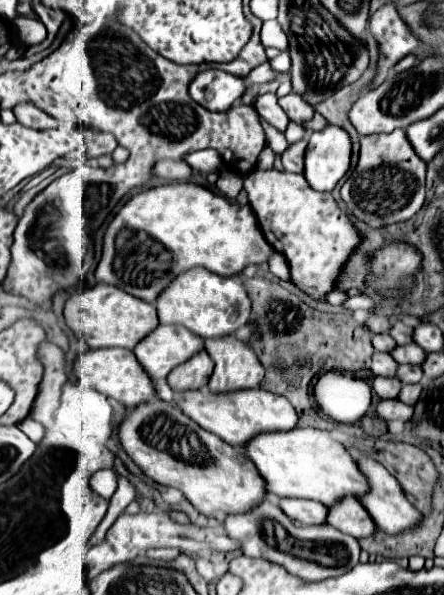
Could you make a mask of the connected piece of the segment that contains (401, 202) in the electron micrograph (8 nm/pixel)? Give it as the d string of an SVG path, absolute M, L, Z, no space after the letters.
M403 129L383 135L367 135L361 139L357 169L341 187L341 199L357 219L373 227L405 221L415 215L425 201L425 171L425 161L417 157Z

